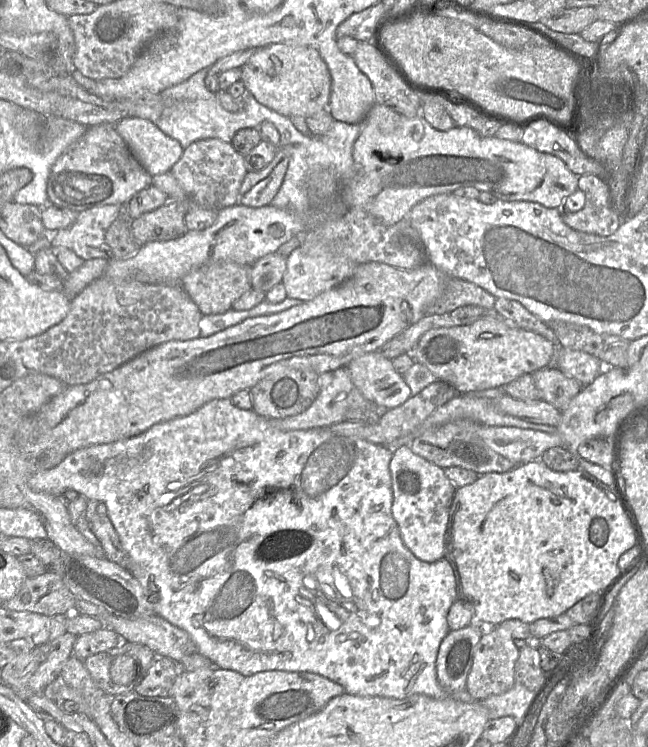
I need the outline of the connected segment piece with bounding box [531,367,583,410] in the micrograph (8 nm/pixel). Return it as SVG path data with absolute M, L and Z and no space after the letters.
M545 367L531 375L540 393L540 398L558 410L565 408L583 389L577 380L567 377L557 368Z

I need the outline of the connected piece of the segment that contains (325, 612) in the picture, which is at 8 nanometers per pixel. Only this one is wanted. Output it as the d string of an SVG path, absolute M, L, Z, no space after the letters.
M229 398L215 399L189 415L154 424L136 436L75 450L58 465L31 475L27 483L37 492L61 496L71 489L88 500L104 502L107 515L127 554L125 568L142 585L155 614L186 631L195 643L198 653L207 657L218 668L232 670L243 676L270 670L311 672L340 684L345 693L350 695L404 699L414 694L424 694L438 700L478 702L488 710L490 720L510 716L519 726L538 693L515 683L503 694L475 700L466 689L449 691L437 679L436 660L439 647L450 631L447 615L457 600L455 576L445 558L424 562L405 546L392 515L393 493L389 467L392 451L383 445L341 435L329 428L282 431L272 427L268 420L258 416L252 409L235 407Z

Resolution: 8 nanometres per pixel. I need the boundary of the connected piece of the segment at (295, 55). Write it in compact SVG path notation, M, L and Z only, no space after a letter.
M273 43L257 48L240 70L240 80L246 91L279 114L311 116L327 110L331 94L330 72L319 53L310 46Z

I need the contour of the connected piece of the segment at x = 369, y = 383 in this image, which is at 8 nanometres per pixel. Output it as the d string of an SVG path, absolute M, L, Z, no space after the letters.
M377 351L352 359L346 367L353 384L378 408L391 409L412 397L403 375L395 371L390 359Z

